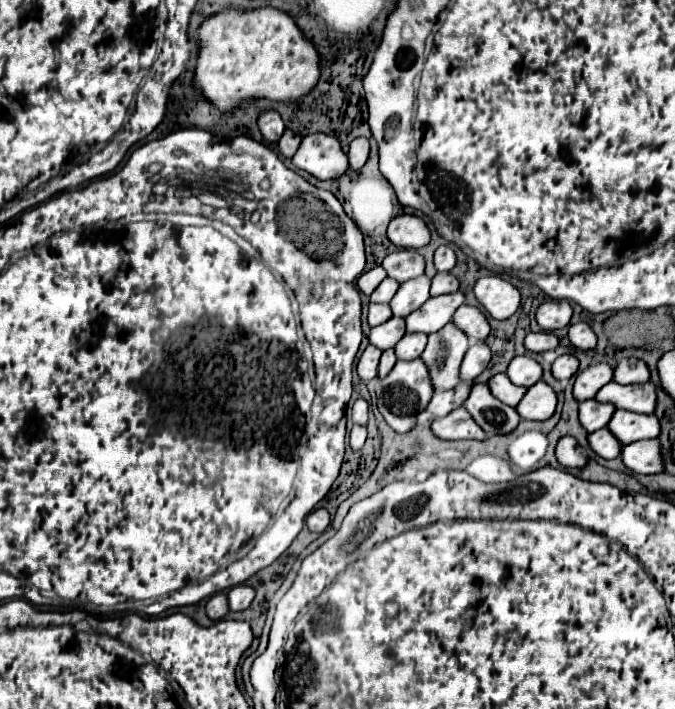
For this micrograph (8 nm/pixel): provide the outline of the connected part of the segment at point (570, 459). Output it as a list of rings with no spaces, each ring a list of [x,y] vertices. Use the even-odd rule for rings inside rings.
[[[562,436],[556,444],[556,460],[564,468],[582,468],[586,464],[586,456],[578,442],[572,436]]]

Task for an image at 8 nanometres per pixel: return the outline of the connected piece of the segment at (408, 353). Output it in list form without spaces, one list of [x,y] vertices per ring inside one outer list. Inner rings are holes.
[[[404,334],[404,338],[396,344],[396,358],[398,360],[414,360],[420,358],[426,346],[426,334]]]

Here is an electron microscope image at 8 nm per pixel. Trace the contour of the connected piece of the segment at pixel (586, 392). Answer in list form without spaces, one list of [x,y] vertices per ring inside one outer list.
[[[604,362],[592,364],[592,366],[588,366],[584,372],[580,372],[576,376],[576,382],[574,382],[574,398],[578,402],[590,400],[610,380],[612,380],[612,368],[608,364],[604,364]]]

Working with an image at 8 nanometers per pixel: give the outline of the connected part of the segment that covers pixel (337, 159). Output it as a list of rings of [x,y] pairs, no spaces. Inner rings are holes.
[[[318,132],[318,134],[310,134],[310,136],[302,138],[302,144],[300,144],[298,152],[294,154],[292,164],[298,170],[304,170],[318,180],[338,180],[348,170],[348,156],[342,152],[342,146],[340,146],[338,138]]]

